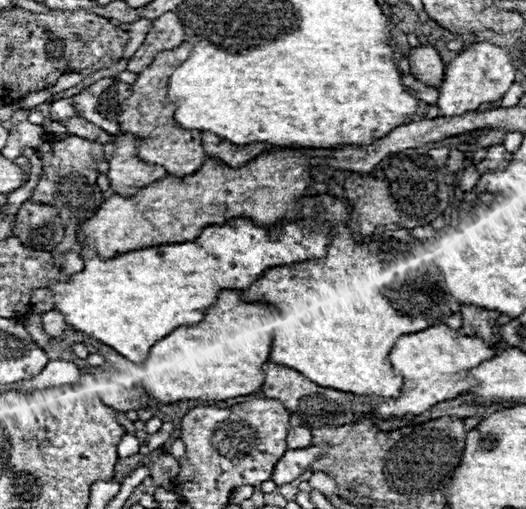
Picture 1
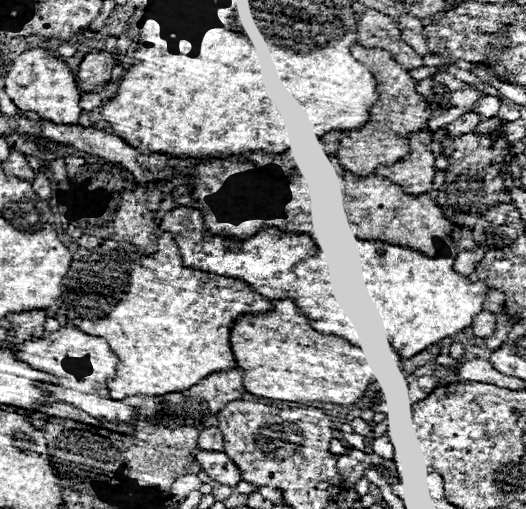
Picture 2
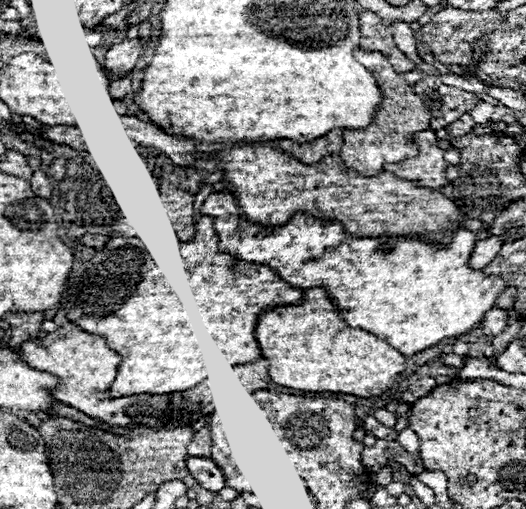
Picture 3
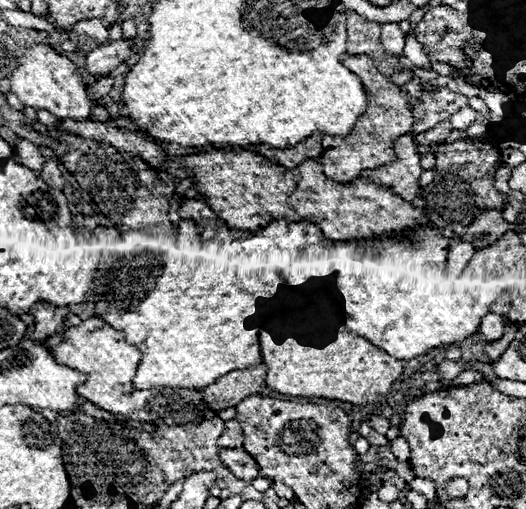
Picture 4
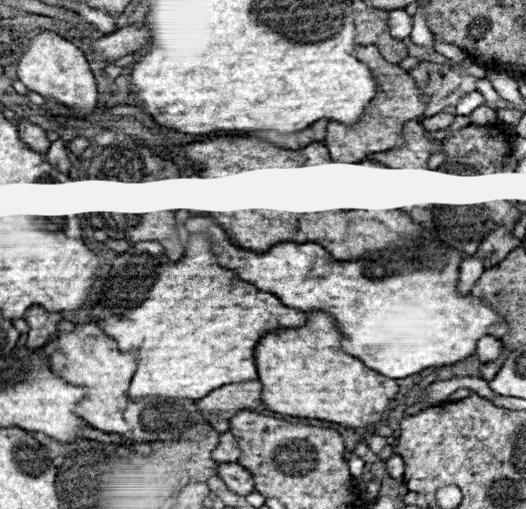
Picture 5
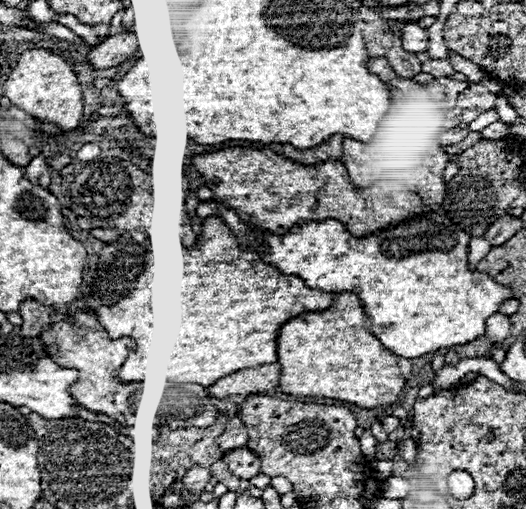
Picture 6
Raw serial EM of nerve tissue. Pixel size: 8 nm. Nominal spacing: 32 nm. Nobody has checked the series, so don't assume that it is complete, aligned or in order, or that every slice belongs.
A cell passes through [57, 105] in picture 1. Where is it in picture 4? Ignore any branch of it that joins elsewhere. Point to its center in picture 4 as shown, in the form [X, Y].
[466, 117]

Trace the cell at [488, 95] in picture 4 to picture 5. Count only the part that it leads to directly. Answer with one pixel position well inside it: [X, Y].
[508, 88]

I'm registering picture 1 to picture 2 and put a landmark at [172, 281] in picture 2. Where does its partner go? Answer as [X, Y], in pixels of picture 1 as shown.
[336, 270]

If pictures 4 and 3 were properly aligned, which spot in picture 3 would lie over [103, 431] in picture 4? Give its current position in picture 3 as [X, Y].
[84, 435]

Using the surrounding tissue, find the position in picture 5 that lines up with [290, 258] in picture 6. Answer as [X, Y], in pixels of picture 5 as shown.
[267, 277]

